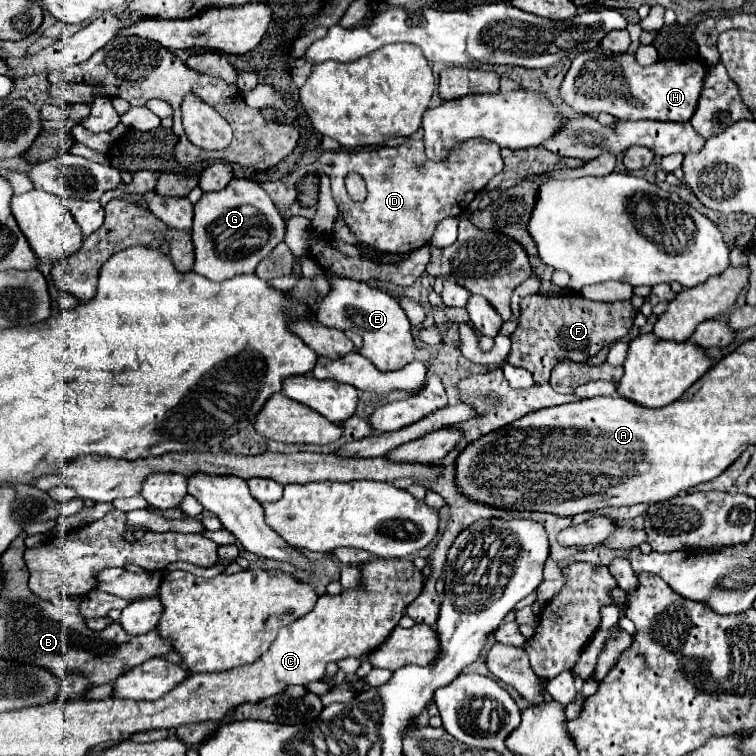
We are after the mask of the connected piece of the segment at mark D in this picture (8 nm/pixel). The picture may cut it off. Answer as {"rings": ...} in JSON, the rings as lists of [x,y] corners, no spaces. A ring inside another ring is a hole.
{"rings":[[[408,140],[402,146],[389,148],[366,148],[354,152],[326,151],[320,156],[320,168],[330,176],[332,196],[338,204],[338,210],[342,212],[340,216],[336,216],[336,220],[342,220],[360,244],[366,244],[378,252],[394,252],[394,254],[408,254],[428,244],[434,234],[436,224],[444,218],[462,216],[468,210],[468,204],[474,200],[474,196],[480,190],[484,190],[488,180],[496,176],[502,170],[502,166],[504,164],[502,164],[498,144],[492,144],[486,140],[462,142],[442,162],[432,162],[424,156],[422,140]],[[348,172],[356,172],[364,178],[366,190],[368,190],[368,196],[364,202],[354,202],[350,196],[346,196],[344,178]]]}

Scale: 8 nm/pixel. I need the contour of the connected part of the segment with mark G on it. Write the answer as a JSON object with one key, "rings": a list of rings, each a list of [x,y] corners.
{"rings":[[[234,178],[224,190],[202,194],[202,198],[194,204],[194,228],[192,228],[192,244],[194,244],[194,272],[210,278],[210,280],[228,280],[238,274],[254,274],[258,262],[270,254],[270,250],[284,240],[284,220],[278,214],[270,196],[260,188],[258,182],[250,178]]]}

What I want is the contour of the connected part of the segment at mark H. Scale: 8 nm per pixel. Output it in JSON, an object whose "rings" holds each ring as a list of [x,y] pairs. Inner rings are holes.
{"rings":[[[588,50],[572,60],[560,84],[560,100],[576,112],[608,112],[622,120],[670,120],[688,122],[696,110],[704,84],[706,66],[702,60],[660,60],[652,66],[640,66],[632,54],[606,54]]]}

